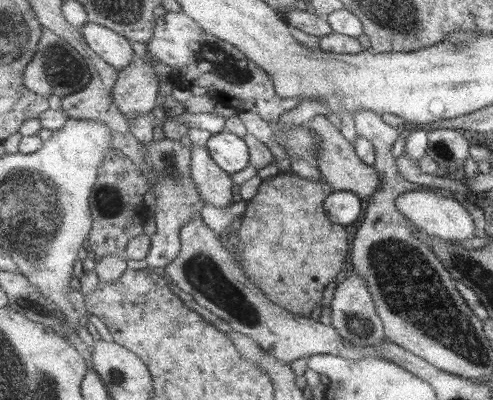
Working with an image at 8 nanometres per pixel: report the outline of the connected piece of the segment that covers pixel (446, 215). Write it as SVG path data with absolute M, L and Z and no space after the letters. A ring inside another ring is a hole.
M422 190L411 191L401 194L396 199L399 211L401 211L410 222L419 227L420 230L437 235L446 241L467 240L467 238L475 238L477 227L473 215L469 213L467 208L455 200L453 196L441 196L435 192Z

